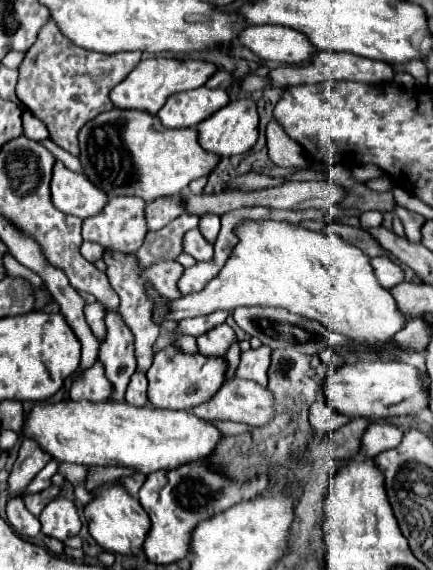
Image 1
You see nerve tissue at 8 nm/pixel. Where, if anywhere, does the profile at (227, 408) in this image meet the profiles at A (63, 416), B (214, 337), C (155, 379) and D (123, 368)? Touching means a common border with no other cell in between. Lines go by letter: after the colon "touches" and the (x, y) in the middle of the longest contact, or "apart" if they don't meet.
A: touches (201, 417)
B: apart
C: touches (210, 398)
D: apart

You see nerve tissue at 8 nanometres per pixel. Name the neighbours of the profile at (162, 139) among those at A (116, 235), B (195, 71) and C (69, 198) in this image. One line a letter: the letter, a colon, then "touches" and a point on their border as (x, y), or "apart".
A: touches (130, 196)
B: touches (134, 110)
C: touches (95, 185)

